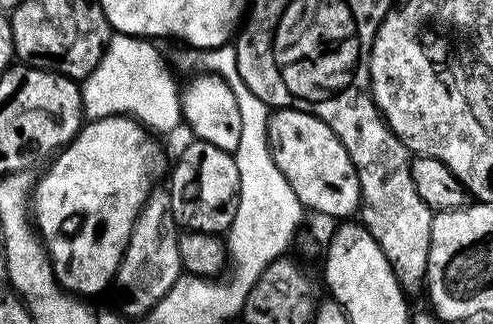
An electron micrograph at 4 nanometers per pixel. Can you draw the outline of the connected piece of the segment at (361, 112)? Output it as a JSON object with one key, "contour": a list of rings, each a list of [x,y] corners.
{"contour":[[[241,32],[237,34],[236,44],[233,46],[240,79],[244,79],[244,83],[250,88],[252,95],[256,95],[265,105],[271,107],[299,109],[312,114],[328,127],[332,127],[336,139],[340,139],[340,143],[344,143],[344,151],[348,151],[358,172],[358,182],[362,192],[360,223],[372,235],[372,239],[376,239],[380,251],[384,251],[384,259],[388,259],[398,284],[407,294],[413,295],[417,289],[419,292],[426,284],[426,268],[428,267],[428,251],[432,243],[434,213],[424,203],[424,199],[420,199],[420,195],[416,191],[416,183],[412,183],[410,150],[386,126],[382,112],[376,107],[376,103],[370,95],[367,66],[362,61],[357,61],[354,73],[348,73],[350,65],[348,65],[348,61],[342,65],[342,49],[344,49],[344,55],[354,55],[352,47],[346,49],[344,43],[334,47],[334,57],[328,57],[328,53],[330,53],[328,45],[298,45],[298,41],[284,41],[282,45],[266,45],[266,47],[256,45],[256,49],[254,49],[252,45],[244,45],[244,35]]]}

